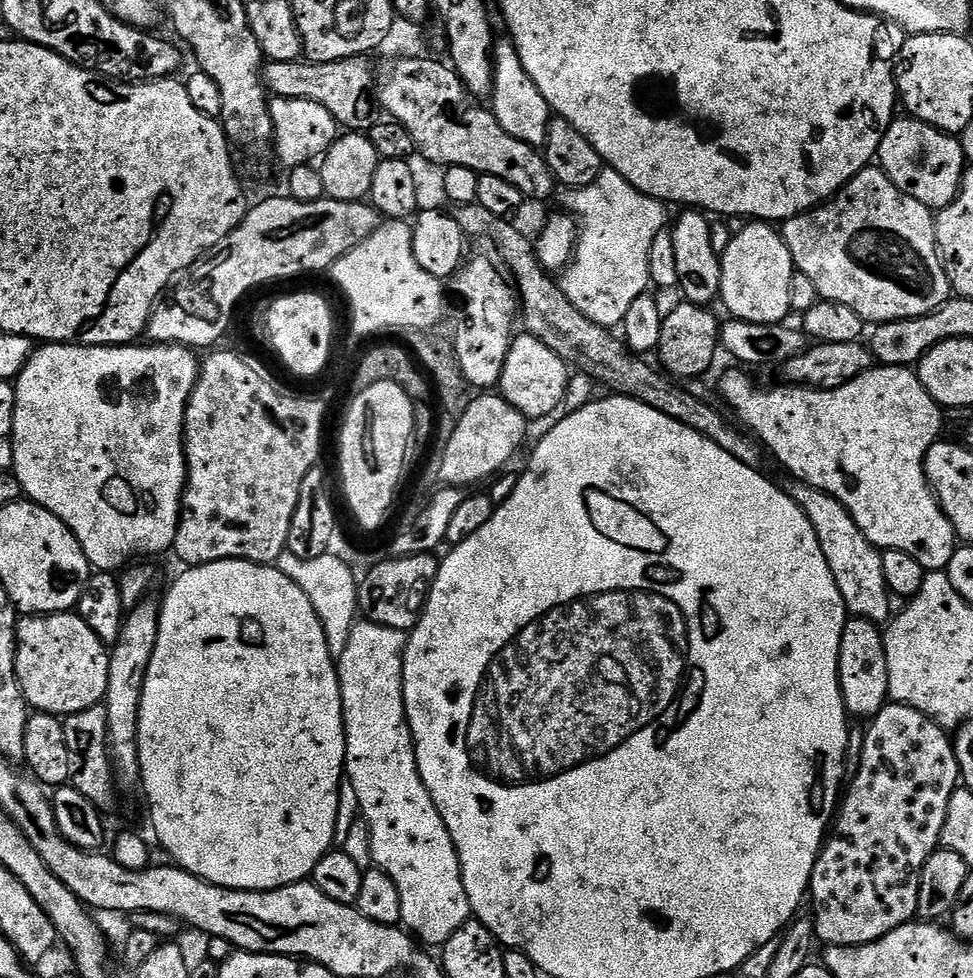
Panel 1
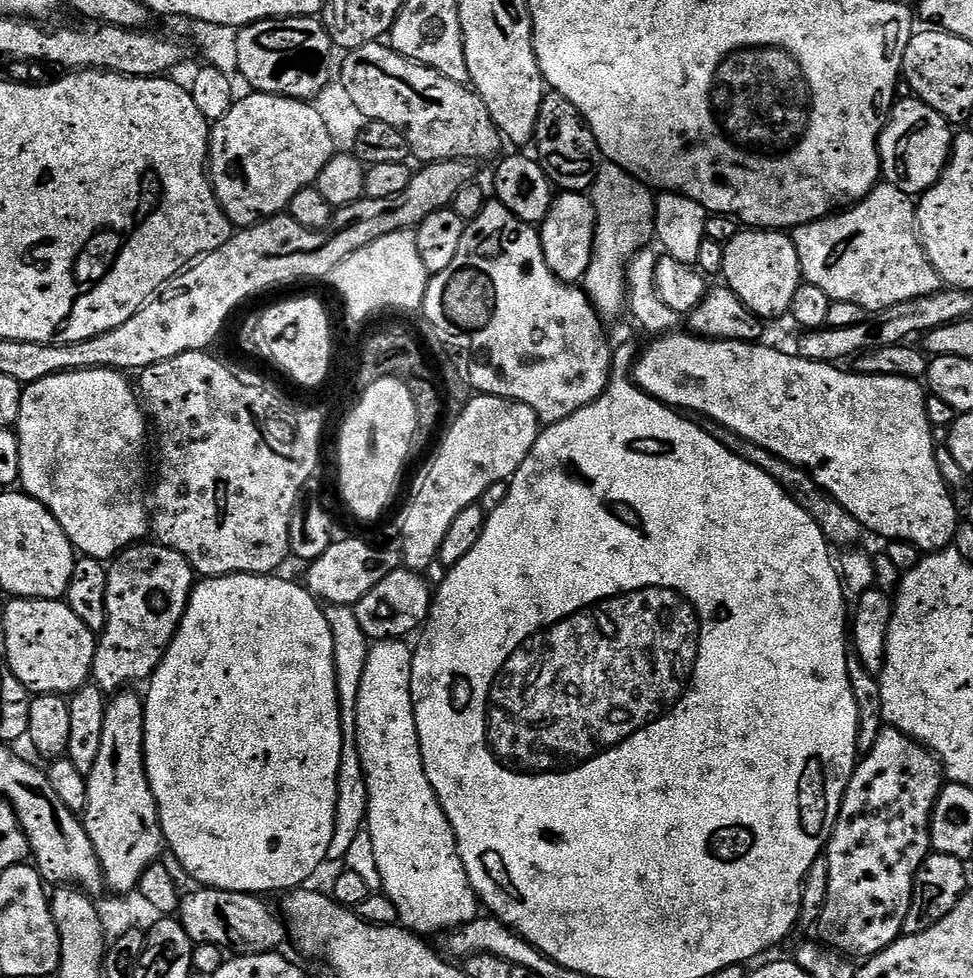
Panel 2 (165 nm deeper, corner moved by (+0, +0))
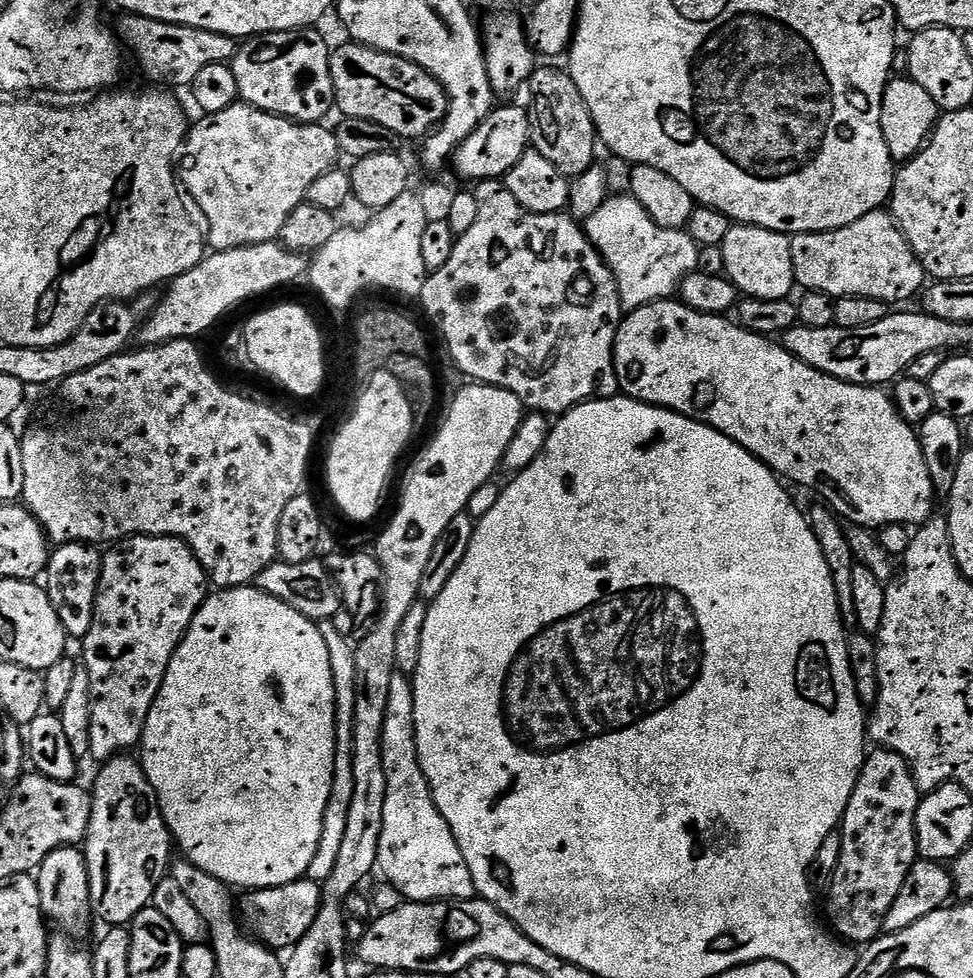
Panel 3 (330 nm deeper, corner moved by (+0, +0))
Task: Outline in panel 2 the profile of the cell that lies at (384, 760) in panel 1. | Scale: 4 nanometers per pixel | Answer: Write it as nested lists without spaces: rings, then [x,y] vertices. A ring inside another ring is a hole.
[[[407,639],[403,640],[377,640],[369,647],[366,658],[366,670],[362,670],[362,686],[358,686],[358,706],[356,707],[356,745],[362,758],[362,770],[366,778],[366,790],[368,791],[368,818],[366,821],[366,836],[372,839],[372,860],[376,863],[376,872],[380,875],[380,884],[383,895],[392,900],[397,908],[397,918],[403,927],[410,932],[415,932],[421,937],[431,937],[431,932],[447,933],[454,928],[460,928],[477,919],[478,897],[472,889],[470,878],[466,874],[466,866],[458,854],[456,835],[434,794],[434,786],[430,786],[430,778],[426,778],[426,770],[422,762],[422,750],[420,739],[416,729],[416,715],[414,714],[414,702],[412,701],[412,654],[413,645]]]

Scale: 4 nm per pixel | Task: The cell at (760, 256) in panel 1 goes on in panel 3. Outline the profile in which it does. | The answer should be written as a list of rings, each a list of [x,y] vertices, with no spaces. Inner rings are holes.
[[[736,224],[720,243],[724,272],[737,293],[753,300],[786,300],[797,287],[794,274],[792,242],[785,233],[756,228],[752,224]]]

